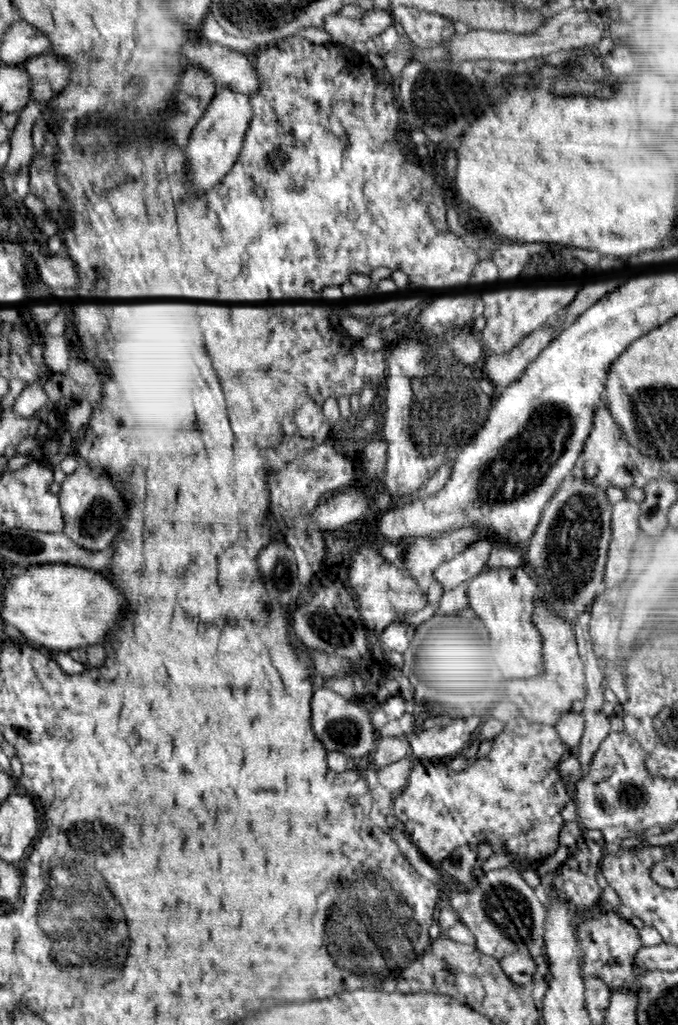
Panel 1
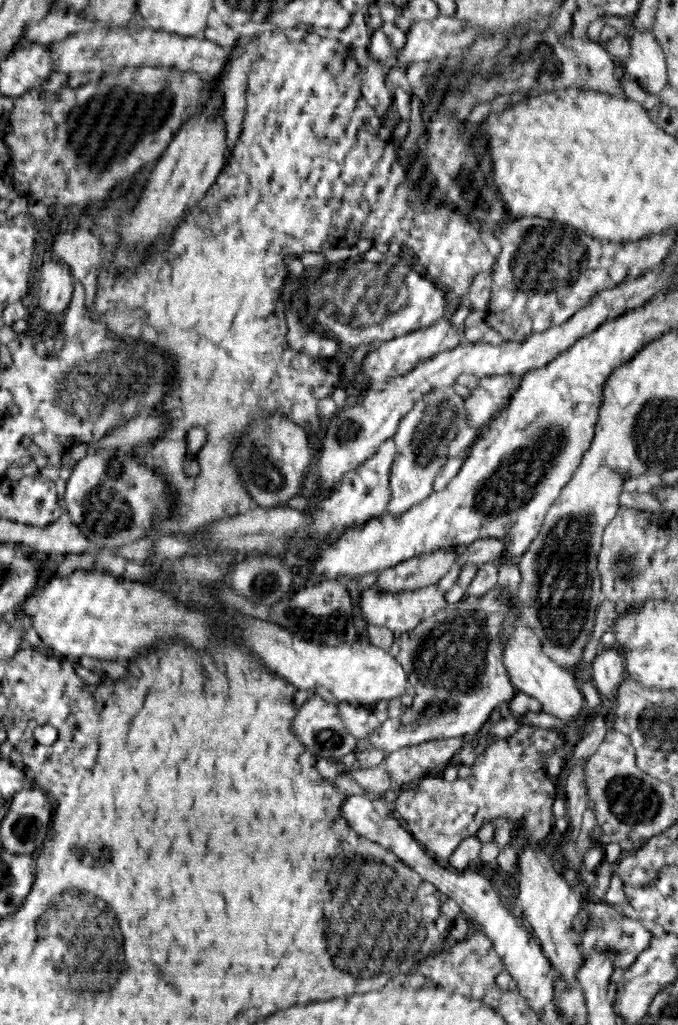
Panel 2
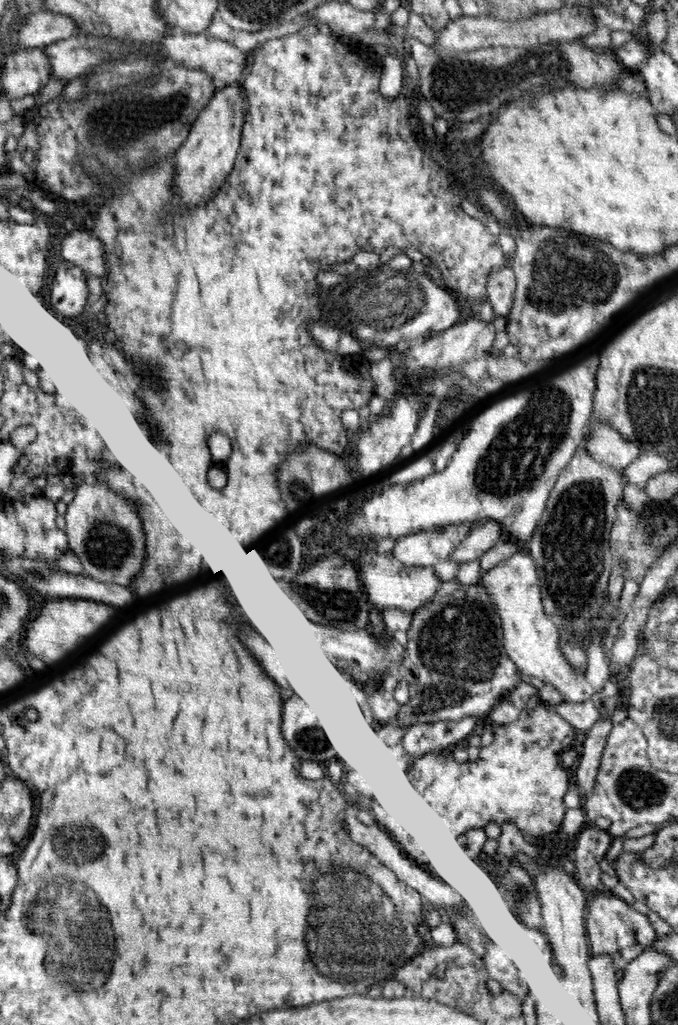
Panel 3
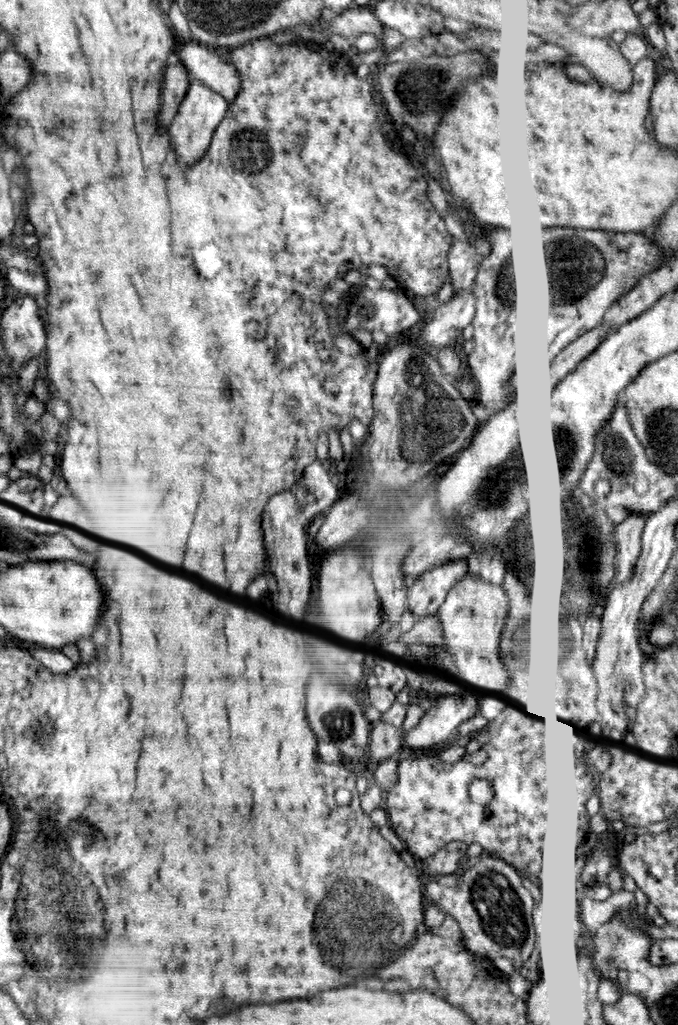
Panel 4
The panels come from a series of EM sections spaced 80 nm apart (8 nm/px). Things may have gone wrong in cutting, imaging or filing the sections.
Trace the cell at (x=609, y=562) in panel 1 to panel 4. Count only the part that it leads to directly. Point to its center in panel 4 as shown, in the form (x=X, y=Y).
(x=630, y=532)

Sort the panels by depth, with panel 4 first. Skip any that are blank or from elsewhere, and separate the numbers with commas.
4, 1, 3, 2

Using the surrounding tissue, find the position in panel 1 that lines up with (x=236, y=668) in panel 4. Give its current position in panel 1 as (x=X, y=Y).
(x=242, y=678)

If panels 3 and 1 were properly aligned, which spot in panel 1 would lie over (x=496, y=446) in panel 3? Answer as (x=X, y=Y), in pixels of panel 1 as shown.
(x=494, y=460)

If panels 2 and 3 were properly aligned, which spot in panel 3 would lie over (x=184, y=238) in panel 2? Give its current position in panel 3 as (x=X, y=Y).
(x=195, y=241)

